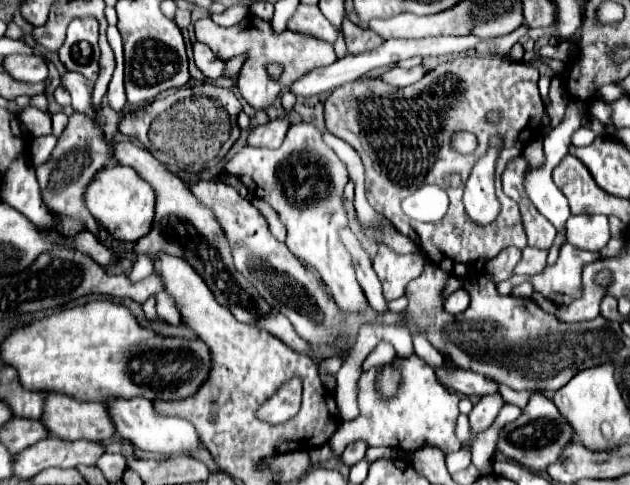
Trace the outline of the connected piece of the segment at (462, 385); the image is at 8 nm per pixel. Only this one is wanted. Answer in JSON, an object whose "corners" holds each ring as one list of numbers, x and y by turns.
{"corners":[[445,366,437,368,437,378,441,384,465,394,465,396,487,396,487,394,499,394,499,384,477,374,471,370,449,370]]}

